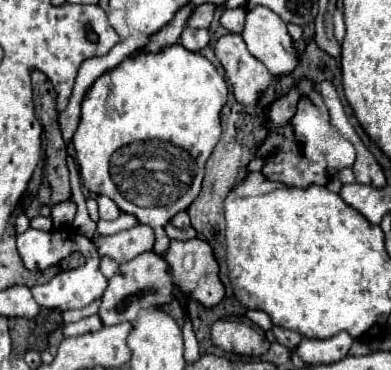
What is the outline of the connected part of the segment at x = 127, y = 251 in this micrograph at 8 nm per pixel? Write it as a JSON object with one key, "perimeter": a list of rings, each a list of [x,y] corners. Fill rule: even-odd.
{"perimeter":[[[135,225],[109,237],[95,235],[93,243],[101,255],[109,255],[117,263],[125,263],[145,251],[151,251],[155,245],[155,235],[149,225]]]}

